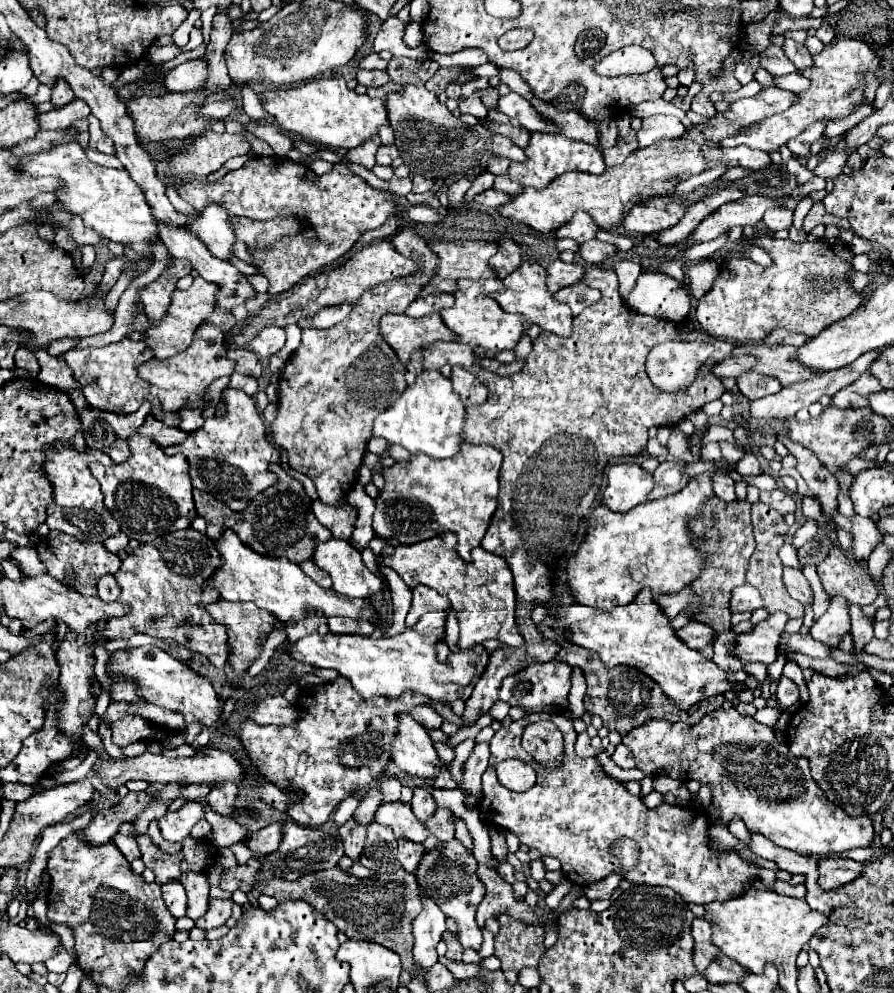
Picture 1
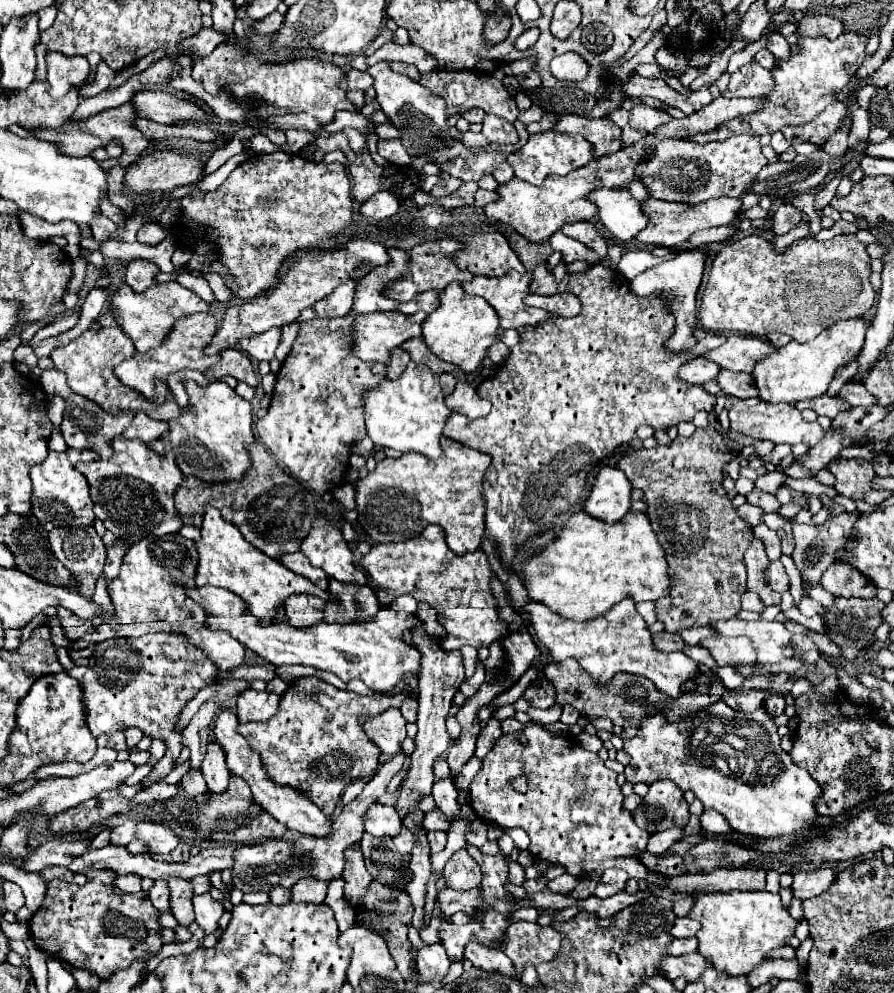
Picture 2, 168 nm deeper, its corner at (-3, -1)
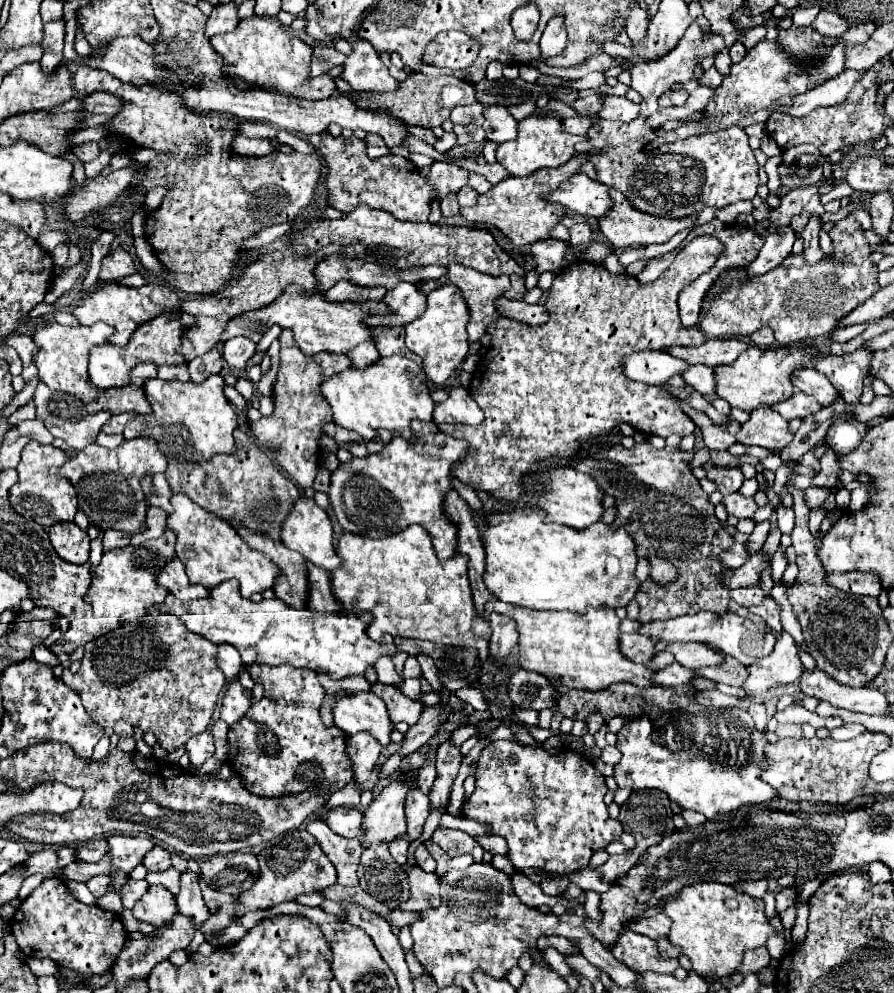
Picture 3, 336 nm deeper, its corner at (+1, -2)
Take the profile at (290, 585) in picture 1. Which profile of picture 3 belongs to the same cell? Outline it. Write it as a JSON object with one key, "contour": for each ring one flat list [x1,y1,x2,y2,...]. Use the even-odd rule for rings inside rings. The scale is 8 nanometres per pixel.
{"contour":[[172,494,170,504,174,506,174,514,168,516,168,526,172,526,174,532,176,532,176,536,178,536,176,538,176,554,184,562,186,574,188,574,188,578,190,578,192,584,202,584,206,588,212,588,212,586,218,586,224,580,232,580,234,578,234,580,240,582,240,594,244,598,250,598,256,592,264,592,264,590,272,588,274,578,278,576,280,570,268,560,268,556,252,550,240,536,236,536,236,530,232,530,232,526,228,526,226,520,222,520,216,514,200,508,196,502,192,502,184,494]]}

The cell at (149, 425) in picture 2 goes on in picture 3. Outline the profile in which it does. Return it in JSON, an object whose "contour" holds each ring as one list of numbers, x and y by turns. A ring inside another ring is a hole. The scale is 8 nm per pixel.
{"contour":[[124,412,124,414,112,416,112,418,102,426,102,432,106,432,106,434,120,434,120,432,124,430,126,422,128,422,132,416,134,416,132,412]]}

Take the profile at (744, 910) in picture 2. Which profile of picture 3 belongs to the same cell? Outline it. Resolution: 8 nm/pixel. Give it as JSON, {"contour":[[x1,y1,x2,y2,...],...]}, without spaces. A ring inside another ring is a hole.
{"contour":[[698,882,684,886,678,890,676,898,664,902,664,914,672,920,670,932,666,934,668,942,672,946,682,948,682,952,690,958,692,970,698,974,716,974,716,976,730,976,740,964,744,950,752,950,758,946,764,946,766,940,774,934,772,924,764,916,764,902,758,898,752,898,744,892,738,892,736,888,720,882]]}

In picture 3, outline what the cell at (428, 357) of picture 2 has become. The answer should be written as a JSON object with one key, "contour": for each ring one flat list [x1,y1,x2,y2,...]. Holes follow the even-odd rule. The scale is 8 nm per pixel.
{"contour":[[372,326,372,338,380,356,402,354,414,362,420,362,420,358,404,346,404,326]]}

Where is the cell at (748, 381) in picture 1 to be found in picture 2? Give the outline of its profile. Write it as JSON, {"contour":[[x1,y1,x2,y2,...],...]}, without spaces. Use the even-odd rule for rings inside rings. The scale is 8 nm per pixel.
{"contour":[[722,369,716,379,726,395,734,395,738,399,754,399,756,397,756,385,752,385,750,373,736,373]]}

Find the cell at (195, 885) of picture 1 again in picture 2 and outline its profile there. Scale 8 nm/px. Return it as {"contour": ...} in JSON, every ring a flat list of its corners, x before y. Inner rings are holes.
{"contour":[[170,877,170,907,174,917,178,919,180,925,188,927,194,921,192,913,192,897,194,897,194,885,188,879,182,877]]}

